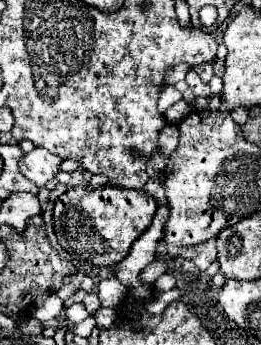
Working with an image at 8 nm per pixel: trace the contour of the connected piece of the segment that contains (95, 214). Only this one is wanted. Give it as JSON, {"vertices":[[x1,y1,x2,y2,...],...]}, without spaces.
{"vertices":[[70,187,54,205,54,231,62,249,74,259,96,267,110,267,128,255,130,245,150,227,158,205,146,191,120,187]]}

